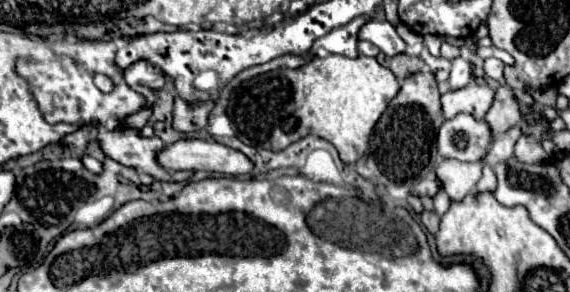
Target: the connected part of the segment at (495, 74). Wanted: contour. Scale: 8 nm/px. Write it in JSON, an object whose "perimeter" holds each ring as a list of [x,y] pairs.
{"perimeter":[[[486,58],[484,60],[484,76],[498,80],[502,84],[502,70],[504,70],[504,62],[500,62],[498,58]]]}

